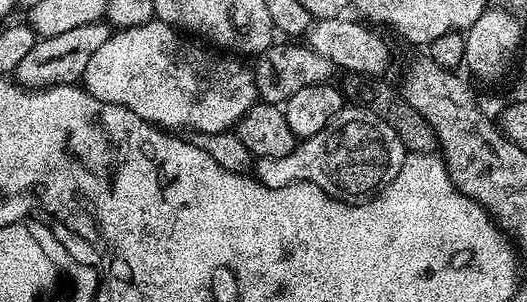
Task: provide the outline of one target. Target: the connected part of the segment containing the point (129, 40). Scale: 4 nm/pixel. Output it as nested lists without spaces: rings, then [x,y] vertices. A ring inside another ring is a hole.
[[[158,18],[108,35],[101,50],[89,58],[89,66],[82,79],[86,92],[102,104],[114,104],[119,110],[128,108],[133,115],[143,119],[140,121],[151,126],[164,124],[167,128],[191,128],[192,133],[234,129],[242,116],[257,103],[256,73],[250,67],[247,69],[245,65],[238,64],[235,61],[238,59],[216,54],[198,43],[186,44],[182,38],[184,39],[176,29]]]

